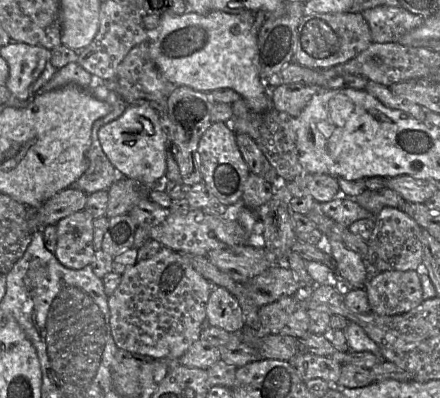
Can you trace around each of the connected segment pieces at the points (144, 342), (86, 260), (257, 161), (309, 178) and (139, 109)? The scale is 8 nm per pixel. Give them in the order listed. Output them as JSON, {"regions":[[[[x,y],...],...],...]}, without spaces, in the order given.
{"regions":[[[[165,246],[151,258],[128,267],[118,287],[108,297],[109,325],[117,348],[139,356],[177,361],[200,339],[206,304],[214,286],[193,268],[186,256]]],[[[84,209],[57,222],[57,246],[54,255],[70,269],[82,269],[94,260],[94,218]]],[[[236,133],[236,142],[252,173],[265,179],[272,185],[280,184],[282,178],[248,134]]],[[[303,174],[288,182],[287,188],[292,197],[310,196],[316,202],[323,203],[339,197],[338,178],[326,174]]],[[[128,106],[117,119],[103,125],[98,131],[102,149],[110,162],[123,176],[153,187],[164,181],[169,135],[163,127],[159,113],[149,106]]]]}

